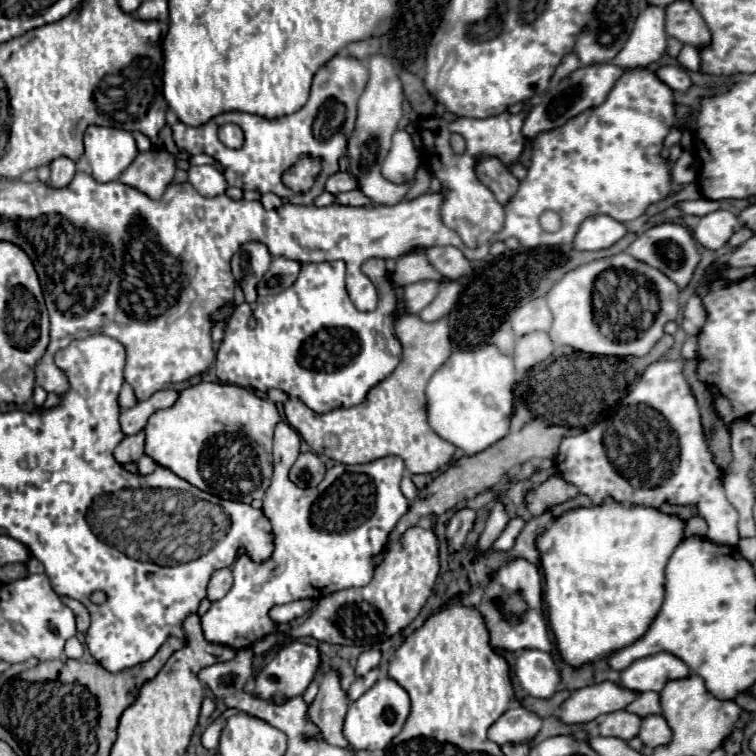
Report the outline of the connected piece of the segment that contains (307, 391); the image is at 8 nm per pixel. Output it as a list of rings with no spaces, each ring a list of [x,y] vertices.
[[[370,258],[362,264],[362,272],[372,280],[378,290],[378,308],[374,312],[360,312],[348,298],[344,274],[346,264],[342,260],[336,262],[320,262],[320,264],[302,264],[300,278],[288,290],[282,290],[274,296],[260,296],[254,304],[252,314],[256,316],[258,326],[248,330],[248,314],[250,306],[238,306],[228,322],[226,336],[218,348],[216,356],[216,376],[220,382],[236,384],[242,388],[254,388],[266,394],[270,388],[284,390],[288,396],[300,398],[310,410],[316,414],[330,412],[334,408],[350,408],[362,404],[368,392],[388,378],[400,362],[402,346],[394,336],[394,320],[390,314],[396,308],[396,294],[390,286],[390,274],[386,272],[382,258]]]

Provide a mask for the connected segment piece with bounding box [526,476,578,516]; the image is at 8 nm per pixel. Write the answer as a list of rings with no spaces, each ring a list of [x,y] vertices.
[[[552,476],[542,486],[538,486],[534,492],[530,492],[528,498],[526,498],[526,502],[528,502],[530,514],[532,516],[540,516],[548,508],[564,504],[564,502],[576,498],[576,496],[578,496],[576,486],[564,482],[560,476]]]

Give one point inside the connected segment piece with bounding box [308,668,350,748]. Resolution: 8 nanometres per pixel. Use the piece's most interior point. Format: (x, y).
(332, 700)

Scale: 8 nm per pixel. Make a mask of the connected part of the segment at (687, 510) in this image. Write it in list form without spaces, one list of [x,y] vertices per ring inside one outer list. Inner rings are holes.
[[[664,504],[662,512],[670,512],[674,516],[678,516],[682,522],[686,522],[692,516],[692,508],[690,506],[672,506],[672,504]]]

